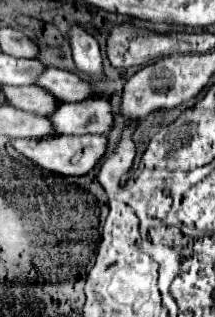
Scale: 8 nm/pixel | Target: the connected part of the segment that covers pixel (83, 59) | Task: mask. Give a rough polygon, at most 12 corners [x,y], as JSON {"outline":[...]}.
{"outline":[[77,23],[69,29],[73,61],[91,77],[101,75],[101,51]]}

